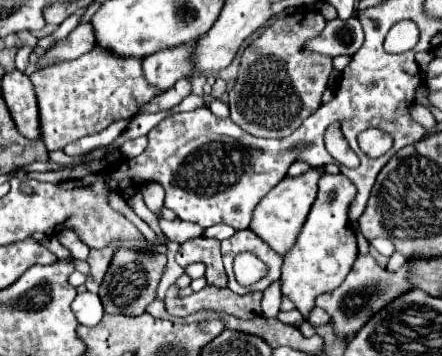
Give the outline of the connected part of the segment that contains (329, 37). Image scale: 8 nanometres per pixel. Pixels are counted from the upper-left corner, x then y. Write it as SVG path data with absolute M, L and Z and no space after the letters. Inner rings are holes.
M356 17L350 19L334 19L330 23L326 23L324 31L306 43L308 49L318 51L322 55L354 55L364 43L364 33L362 33L362 25Z

